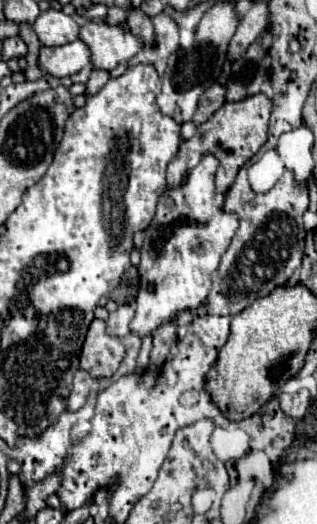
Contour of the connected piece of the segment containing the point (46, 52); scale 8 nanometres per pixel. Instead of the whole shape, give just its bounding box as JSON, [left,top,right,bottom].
[39,40,89,78]

